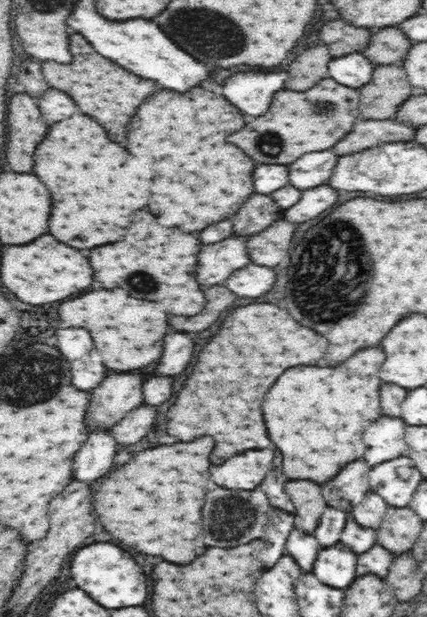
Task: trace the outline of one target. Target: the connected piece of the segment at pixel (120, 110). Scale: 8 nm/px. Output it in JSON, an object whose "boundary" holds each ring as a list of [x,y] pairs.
{"boundary":[[[79,33],[69,35],[69,45],[73,55],[73,61],[69,65],[61,65],[53,61],[41,63],[41,69],[49,87],[65,91],[85,115],[97,119],[105,127],[109,139],[123,141],[127,135],[129,119],[135,115],[137,107],[145,101],[145,97],[157,91],[157,83],[141,79],[125,71],[123,67],[117,67],[117,63],[109,63],[109,59],[97,55],[93,47]]]}

